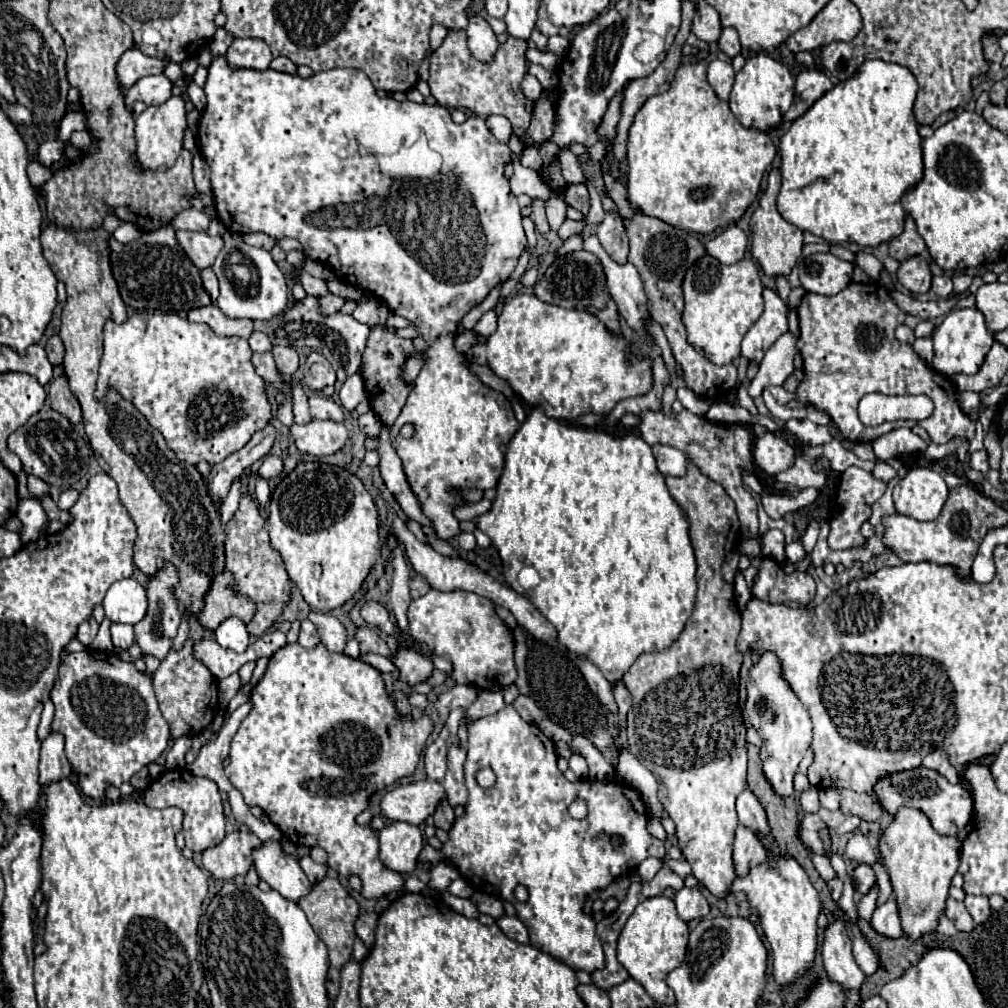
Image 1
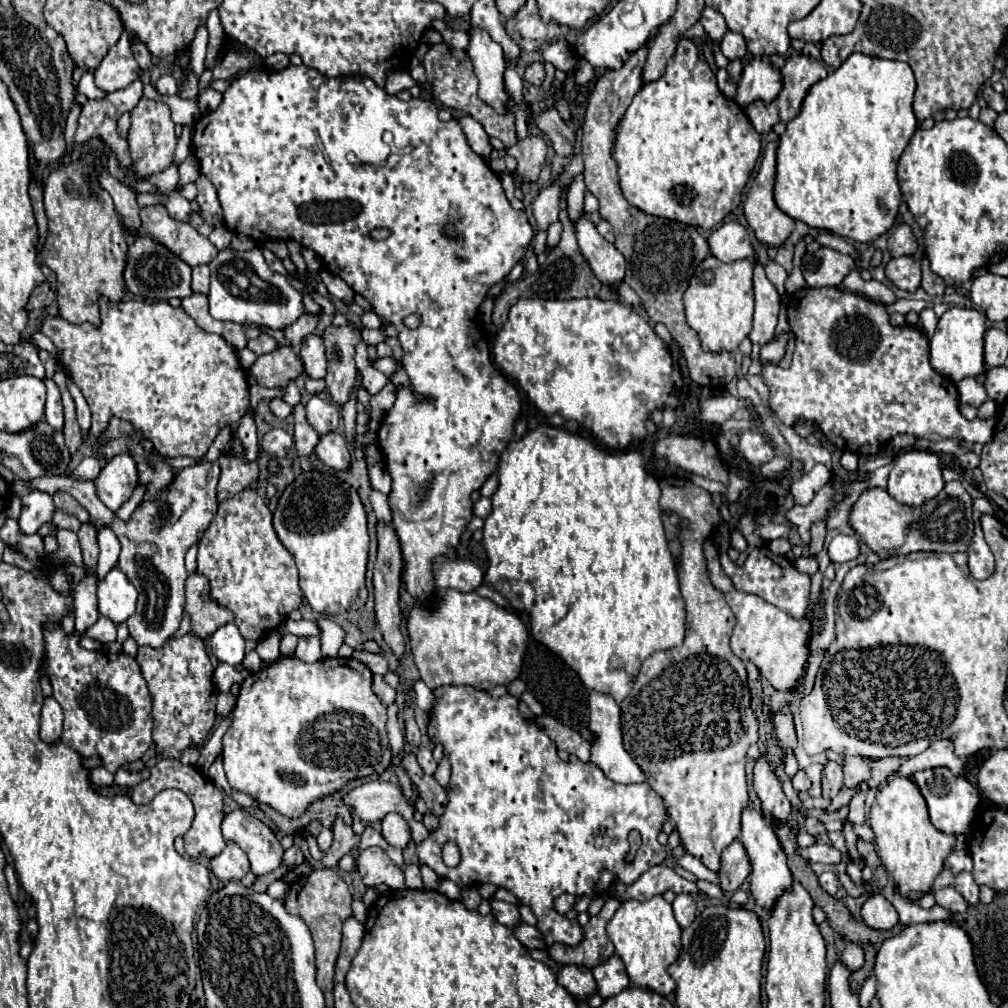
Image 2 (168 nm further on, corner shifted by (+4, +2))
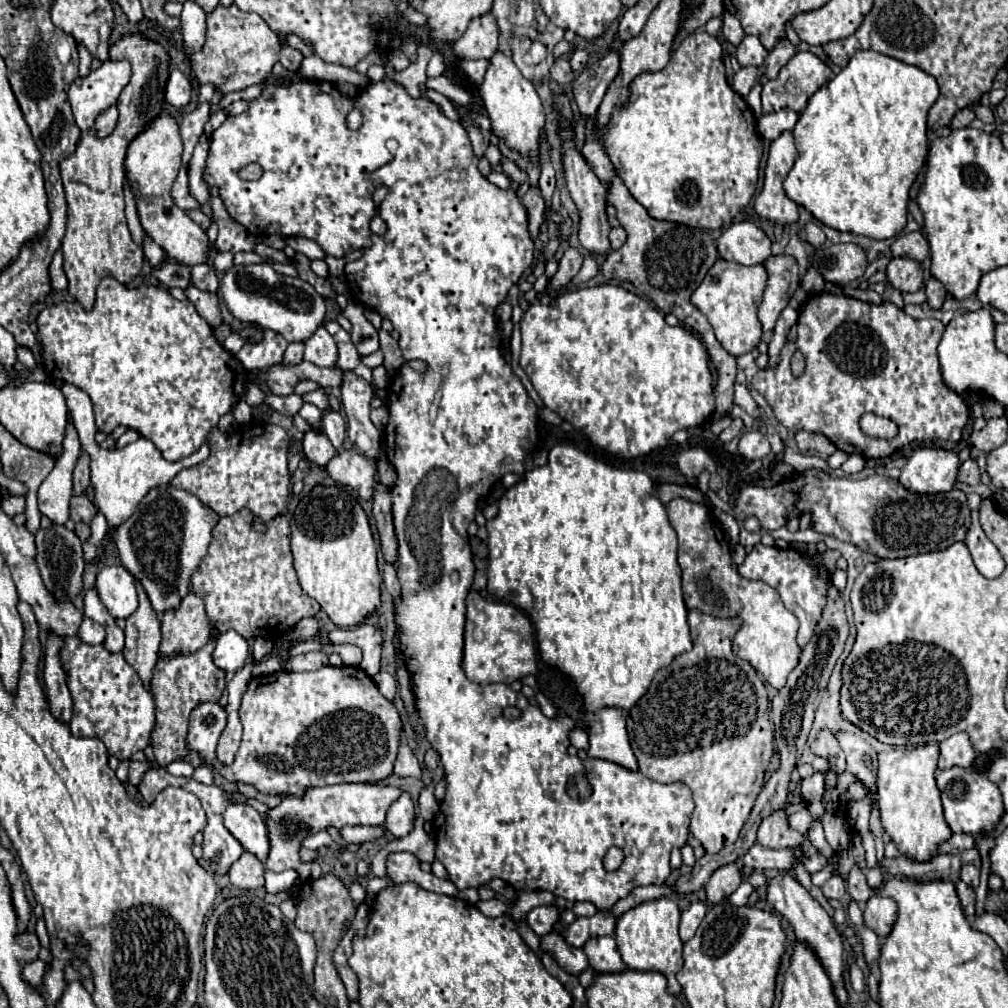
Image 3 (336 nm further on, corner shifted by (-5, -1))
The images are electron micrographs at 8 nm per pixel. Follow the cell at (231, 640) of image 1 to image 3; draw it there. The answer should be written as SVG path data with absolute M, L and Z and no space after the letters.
M229 629L229 631L225 631L223 635L217 637L213 661L219 669L223 669L227 673L235 673L237 669L241 669L245 665L247 655L249 655L247 641L237 631Z

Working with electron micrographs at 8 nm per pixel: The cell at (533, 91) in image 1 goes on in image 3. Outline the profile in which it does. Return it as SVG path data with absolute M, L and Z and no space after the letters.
M559 57L555 61L555 65L551 67L551 79L557 81L559 85L567 85L567 83L571 83L575 79L575 71L571 69L567 57Z

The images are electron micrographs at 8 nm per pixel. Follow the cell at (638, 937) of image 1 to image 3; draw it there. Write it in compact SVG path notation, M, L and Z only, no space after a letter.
M667 897L659 901L647 901L639 907L629 909L617 919L615 925L615 941L617 949L621 953L623 963L629 969L635 971L659 971L667 977L667 991L677 995L681 991L681 985L677 981L677 971L683 965L683 943L679 939L679 917L681 911L677 907L677 899Z

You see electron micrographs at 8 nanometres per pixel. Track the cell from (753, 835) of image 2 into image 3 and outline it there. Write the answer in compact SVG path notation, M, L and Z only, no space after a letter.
M777 875L775 879L769 881L769 887L767 887L767 903L779 911L781 915L785 915L789 919L789 923L793 925L795 929L795 935L801 943L805 943L813 953L815 957L821 961L823 969L827 971L829 979L831 979L831 985L833 985L833 995L837 997L837 1003L839 1005L847 1005L849 1001L849 995L847 995L847 989L845 989L845 981L843 981L843 941L841 941L841 935L839 931L835 929L831 917L825 913L825 909L807 893L807 889L791 875Z

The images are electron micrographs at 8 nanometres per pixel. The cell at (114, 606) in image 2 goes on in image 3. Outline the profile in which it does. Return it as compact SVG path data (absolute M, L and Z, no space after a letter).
M107 565L97 573L95 589L107 611L117 617L127 617L137 607L137 591L131 573L123 565Z

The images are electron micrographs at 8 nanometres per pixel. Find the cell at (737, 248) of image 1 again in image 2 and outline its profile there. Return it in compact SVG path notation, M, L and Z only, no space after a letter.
M726 222L720 228L716 228L710 234L708 244L710 244L710 252L722 262L734 262L734 260L750 258L754 254L750 236L746 228L738 222Z

